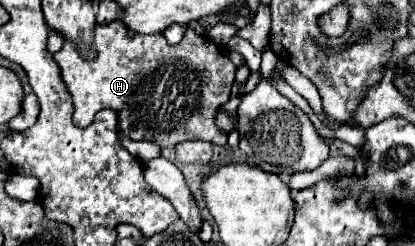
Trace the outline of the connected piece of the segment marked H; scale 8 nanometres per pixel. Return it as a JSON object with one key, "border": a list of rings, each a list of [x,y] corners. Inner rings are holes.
{"border":[[[114,20],[106,26],[96,26],[96,38],[94,38],[98,56],[96,60],[82,60],[80,52],[74,48],[70,40],[64,42],[64,46],[54,54],[54,60],[60,66],[62,80],[72,96],[74,104],[74,120],[78,128],[88,128],[102,108],[110,108],[118,112],[118,130],[124,132],[130,140],[144,140],[148,132],[160,134],[160,148],[176,146],[184,140],[210,140],[212,144],[224,146],[226,134],[218,130],[214,124],[216,110],[228,102],[236,66],[230,62],[226,50],[222,52],[216,44],[212,44],[206,36],[196,34],[192,28],[188,28],[182,42],[176,46],[170,46],[164,38],[164,34],[150,34],[150,36],[128,36],[126,26],[120,20]]]}

